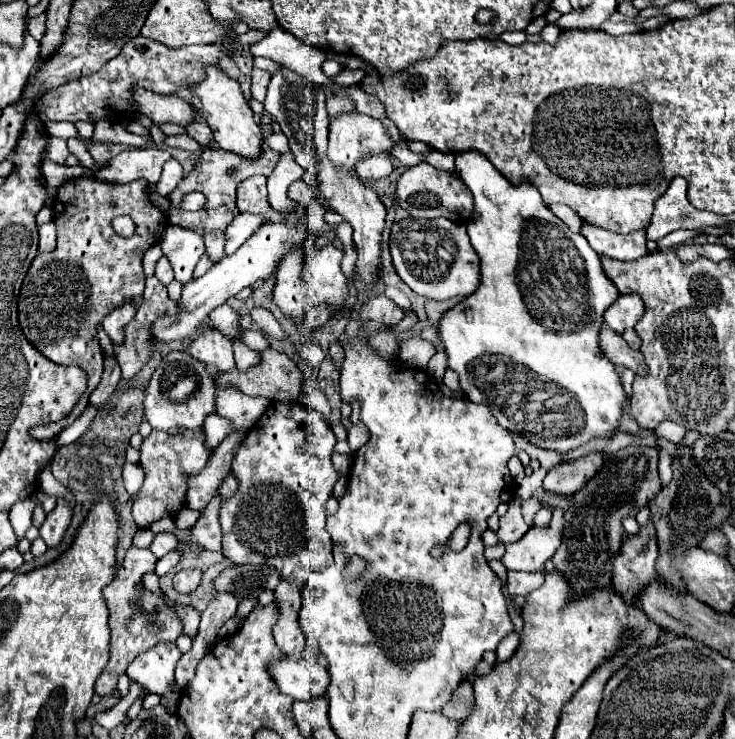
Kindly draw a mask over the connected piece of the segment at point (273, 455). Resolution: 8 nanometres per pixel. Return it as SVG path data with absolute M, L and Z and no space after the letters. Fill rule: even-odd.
M270 403L266 407L258 423L242 439L232 459L232 475L238 481L238 489L220 505L218 511L224 533L224 557L234 563L276 567L284 579L294 581L298 587L308 581L310 573L320 571L332 563L332 539L326 531L324 503L332 497L332 485L340 477L330 461L334 445L336 437L320 411L304 403ZM306 433L312 433L310 441L304 441Z

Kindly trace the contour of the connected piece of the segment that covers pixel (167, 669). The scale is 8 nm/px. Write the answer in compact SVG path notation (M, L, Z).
M158 643L152 651L138 655L126 669L132 681L146 687L148 693L166 693L174 681L174 667L182 657L176 643Z

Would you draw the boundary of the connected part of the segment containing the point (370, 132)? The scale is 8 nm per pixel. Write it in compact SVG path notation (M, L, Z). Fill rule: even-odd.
M358 111L344 113L338 119L332 119L330 123L330 135L328 135L328 159L336 163L336 167L346 171L356 171L356 163L368 155L388 153L392 147L392 139L384 131L382 123L378 119L372 119L368 115L362 115Z

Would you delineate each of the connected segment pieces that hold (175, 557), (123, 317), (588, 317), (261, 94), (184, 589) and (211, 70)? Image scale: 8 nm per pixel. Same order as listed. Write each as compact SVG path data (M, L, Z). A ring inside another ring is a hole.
M170 551L166 557L158 559L158 563L156 563L156 575L158 575L158 577L162 577L162 575L164 575L164 573L168 573L170 569L174 569L178 561L180 561L178 551Z
M126 301L122 307L114 309L108 317L104 317L102 327L104 327L104 331L110 335L112 343L124 345L124 327L134 319L136 307L138 307L138 305L136 305L134 301Z
M462 151L462 153L454 153L456 157L456 173L458 177L466 183L466 187L472 191L474 195L474 215L472 219L467 221L467 233L472 241L472 247L476 249L476 253L480 255L480 269L482 269L482 283L480 287L466 297L464 301L460 301L452 311L444 313L440 325L438 325L438 333L440 339L444 343L446 355L448 355L448 367L454 369L460 375L460 387L464 389L466 397L474 403L484 403L490 407L492 415L496 417L496 421L512 431L512 433L520 433L526 435L530 441L536 441L536 447L540 449L550 449L550 451L560 451L566 453L570 449L576 449L584 443L588 443L590 439L612 439L616 435L620 417L622 417L622 409L624 403L628 401L628 395L620 383L620 375L616 373L614 365L608 361L608 357L600 351L600 329L604 325L604 311L620 297L620 291L616 291L616 285L604 275L602 263L600 263L600 255L588 245L586 237L580 233L572 233L544 203L540 193L530 185L530 183L520 183L520 185L512 185L508 179L504 179L504 175L494 169L494 165L476 151ZM524 367L528 367L530 371L534 371L536 375L544 377L550 383L556 383L562 389L538 389L538 385L526 385L526 375L524 375Z
M254 69L252 71L252 97L256 99L256 101L264 101L264 97L266 97L266 87L268 87L268 83L270 83L270 73L268 71L262 71L262 69Z
M186 569L186 571L178 571L174 575L174 589L178 593L192 593L196 591L196 587L200 585L202 579L202 571L200 569Z
M212 65L206 69L206 79L194 85L190 93L192 93L192 101L190 101L192 107L200 113L202 119L206 119L206 123L212 129L214 141L220 149L236 153L246 159L254 159L260 155L260 151L264 149L262 127L254 121L254 113L248 101L244 99L240 85L234 79L230 79L226 73L222 73L218 67Z

